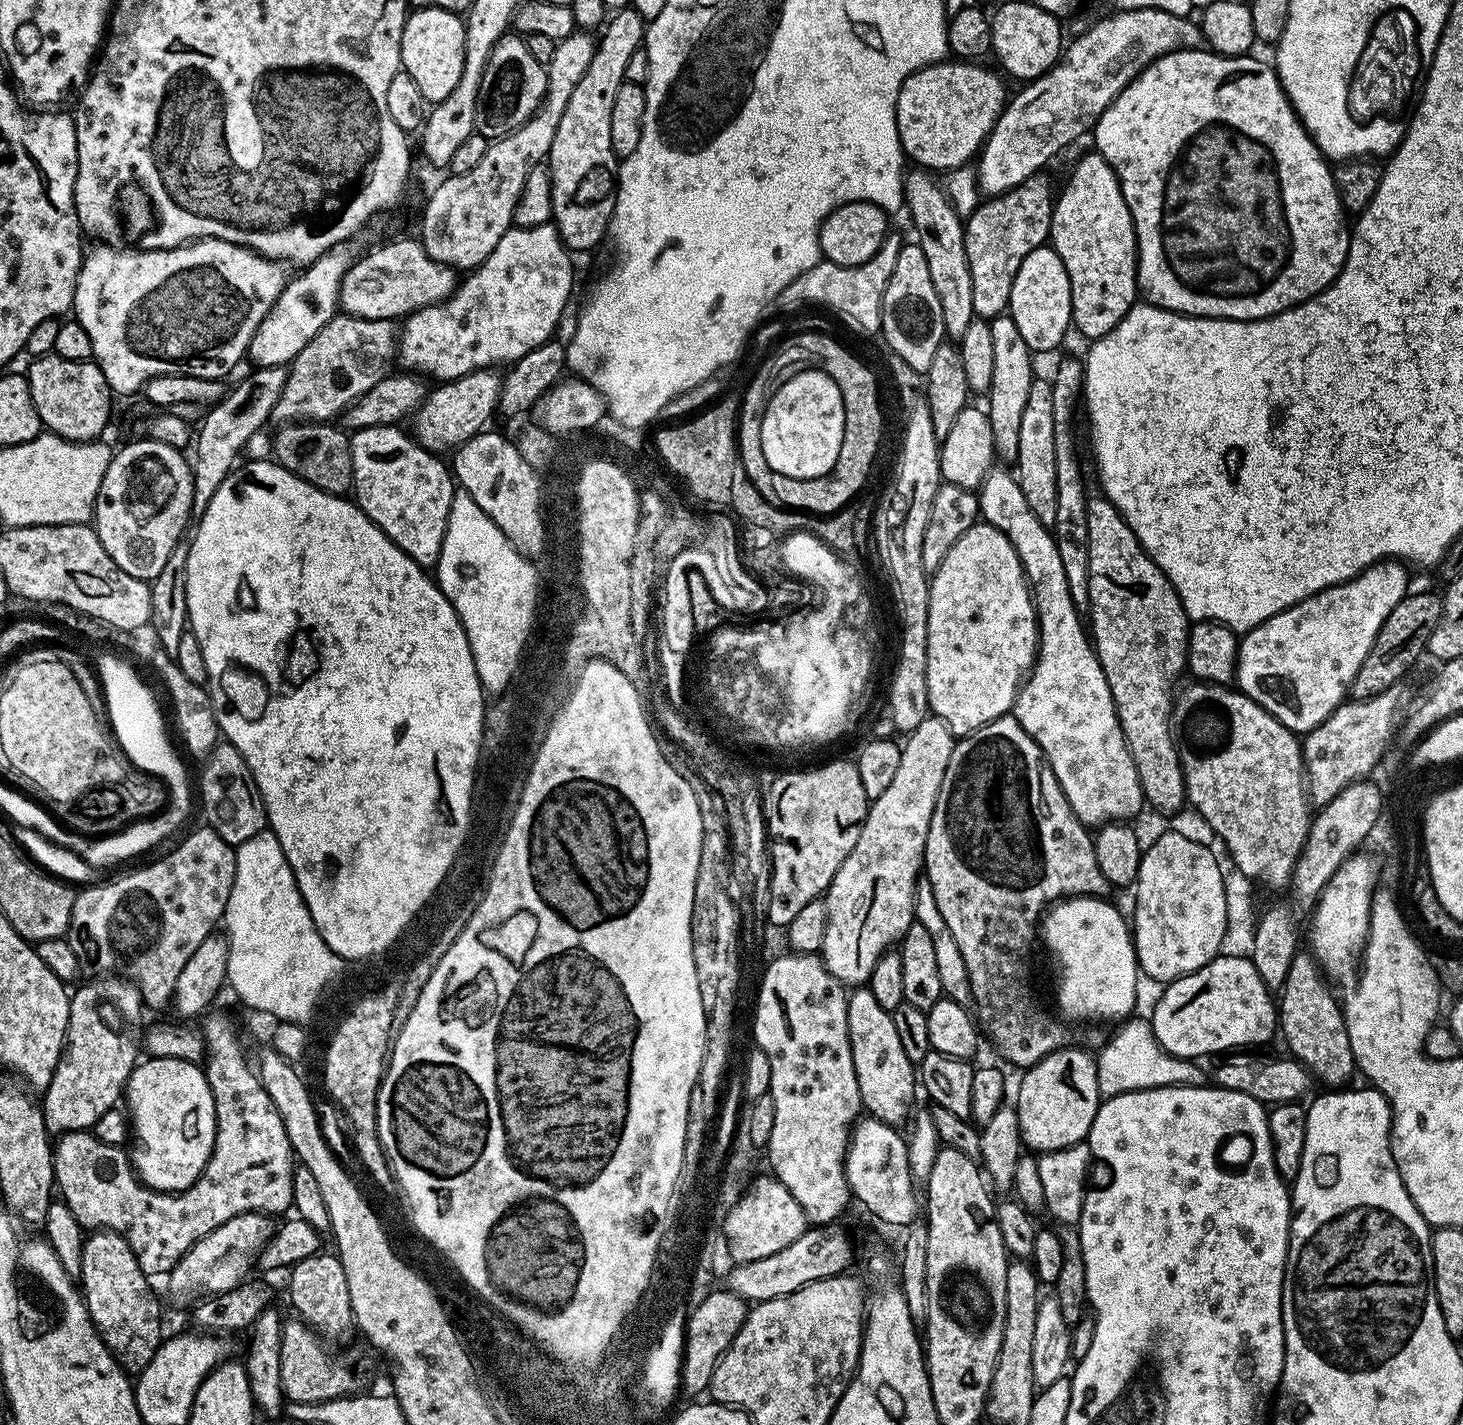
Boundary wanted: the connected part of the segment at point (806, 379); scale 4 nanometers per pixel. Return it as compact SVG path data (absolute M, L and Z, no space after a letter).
M824 370L799 372L770 398L762 418L762 454L778 474L805 480L831 473L844 432L844 407L838 386Z

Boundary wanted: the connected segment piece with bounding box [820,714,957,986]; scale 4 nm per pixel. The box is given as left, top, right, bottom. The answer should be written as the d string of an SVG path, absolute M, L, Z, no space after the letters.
M930 714L925 720L918 722L916 729L905 740L908 741L903 741L898 771L894 773L887 790L877 800L869 803L868 816L858 834L858 842L854 842L854 850L850 850L846 862L842 862L838 874L834 874L832 884L823 897L826 906L826 932L820 952L832 977L845 986L867 985L881 954L889 951L914 923L916 886L922 872L930 818L938 802L938 790L942 786L946 766L950 766L950 754L956 748L957 737L953 736L946 722Z

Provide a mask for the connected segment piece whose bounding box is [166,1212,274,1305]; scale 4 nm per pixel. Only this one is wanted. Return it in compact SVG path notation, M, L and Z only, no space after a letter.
M247 1212L230 1218L230 1222L222 1222L218 1230L206 1234L206 1238L199 1240L167 1273L168 1292L173 1302L191 1305L201 1298L218 1292L229 1292L245 1283L246 1276L240 1272L257 1263L260 1251L272 1239L272 1220L271 1215L263 1212Z

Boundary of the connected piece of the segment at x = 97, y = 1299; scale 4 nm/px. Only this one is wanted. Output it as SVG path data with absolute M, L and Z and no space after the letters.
M96 1230L84 1241L82 1250L82 1270L78 1277L79 1287L82 1289L84 1305L96 1327L96 1333L102 1342L112 1351L112 1357L117 1360L121 1368L129 1374L138 1374L150 1366L150 1358L160 1349L160 1304L152 1293L153 1281L138 1266L138 1258L134 1258L134 1250L120 1237L117 1232Z

